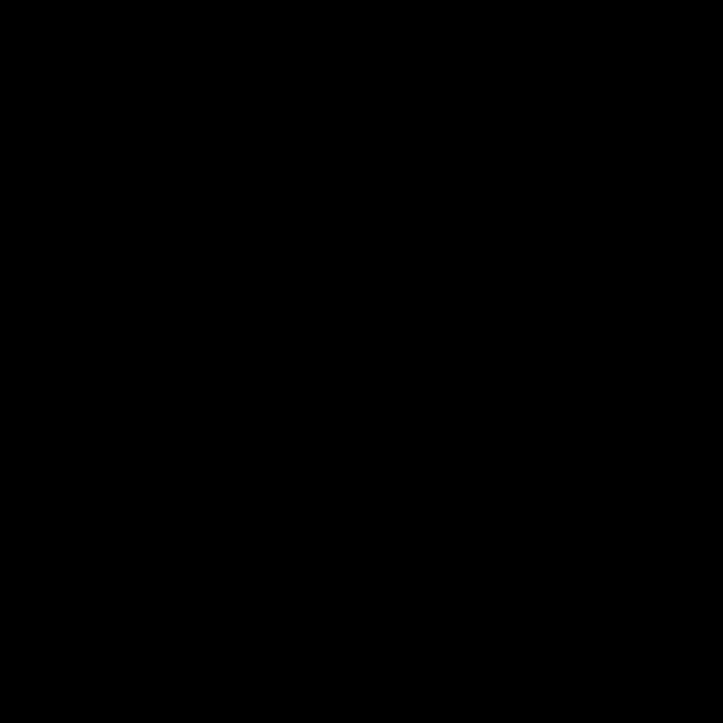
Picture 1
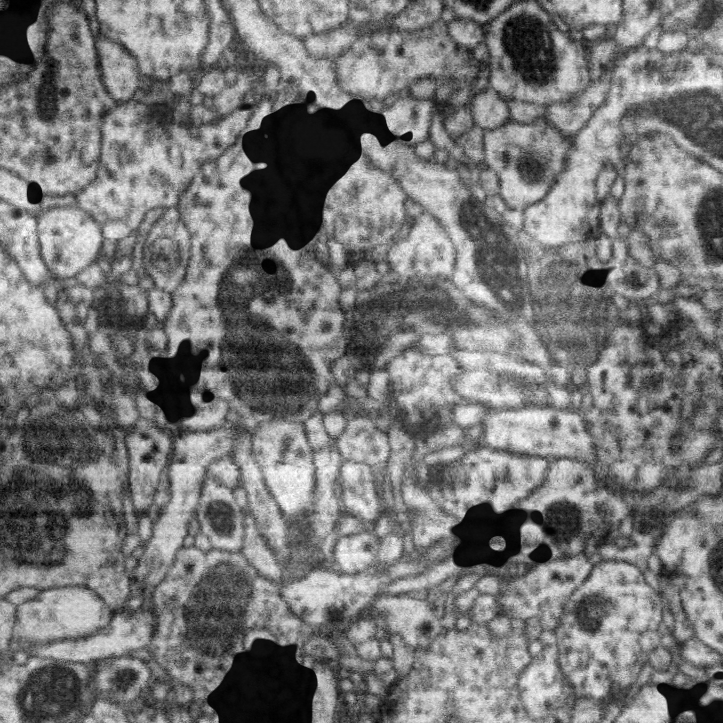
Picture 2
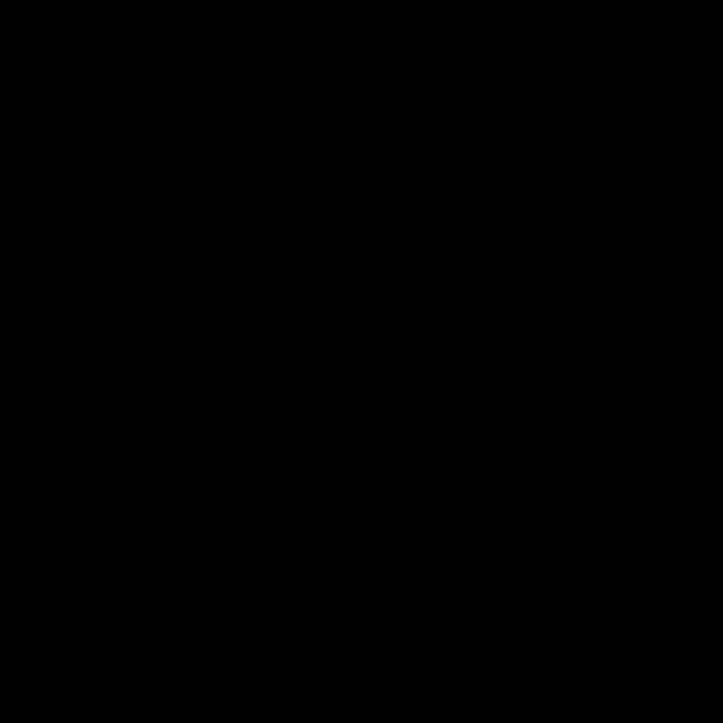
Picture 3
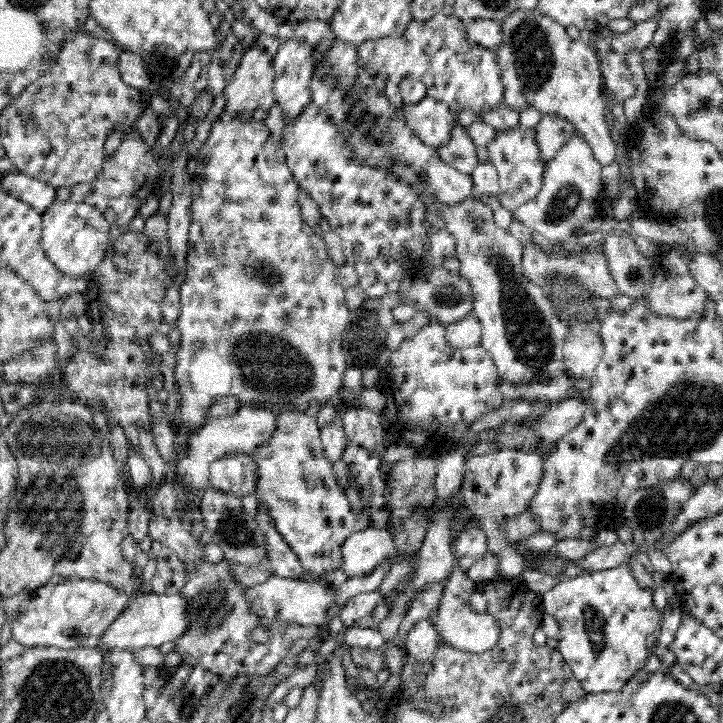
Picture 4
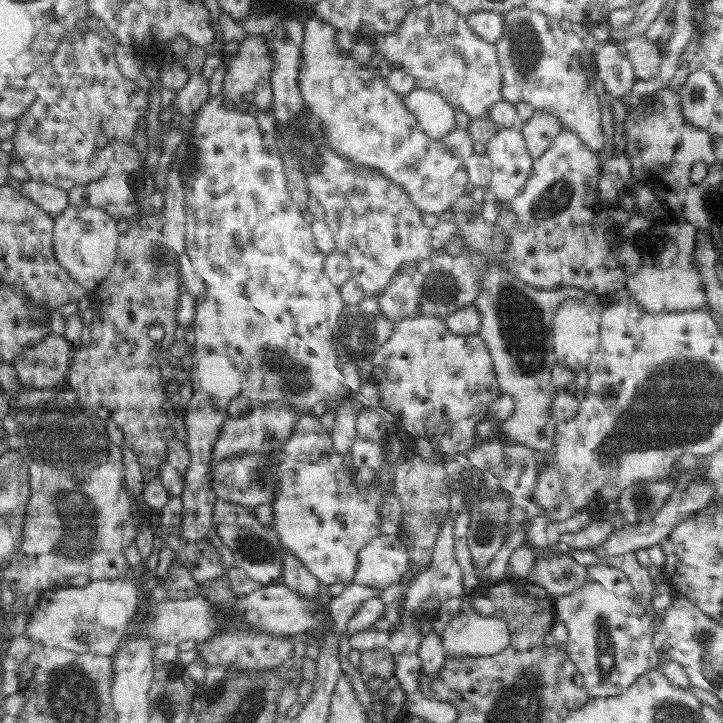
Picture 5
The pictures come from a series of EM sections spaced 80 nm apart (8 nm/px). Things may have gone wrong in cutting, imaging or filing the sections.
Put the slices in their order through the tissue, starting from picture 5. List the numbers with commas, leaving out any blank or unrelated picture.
5, 4, 2

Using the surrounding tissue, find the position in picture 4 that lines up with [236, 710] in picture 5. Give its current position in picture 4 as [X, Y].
[228, 703]

